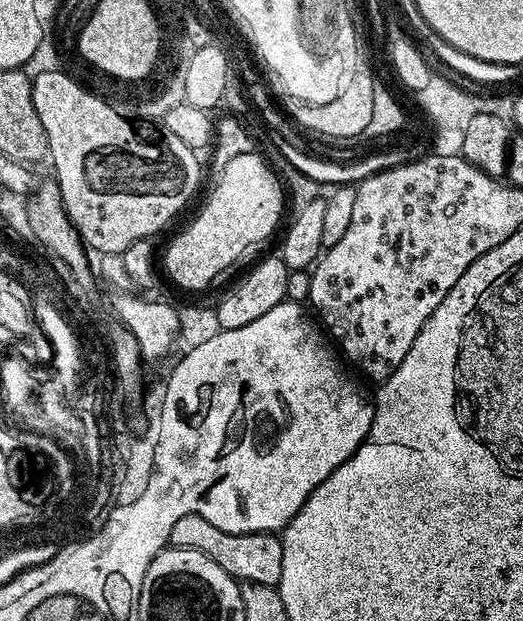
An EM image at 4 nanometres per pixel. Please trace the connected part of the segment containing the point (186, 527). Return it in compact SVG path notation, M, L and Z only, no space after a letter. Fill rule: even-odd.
M183 514L175 526L171 526L169 544L175 548L199 550L211 558L211 562L223 566L227 574L231 574L238 582L250 584L259 582L263 586L277 588L283 574L283 546L280 535L272 532L256 532L255 534L231 534L229 530L219 530L219 526L211 526L207 518L200 514Z

